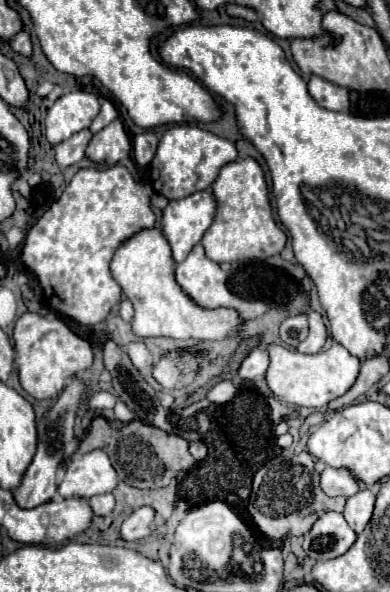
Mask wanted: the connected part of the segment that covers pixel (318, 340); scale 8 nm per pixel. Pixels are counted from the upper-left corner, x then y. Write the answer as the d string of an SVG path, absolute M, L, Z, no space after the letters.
M308 311L308 321L310 321L310 335L298 345L300 353L318 353L324 343L326 343L326 325L320 313Z

